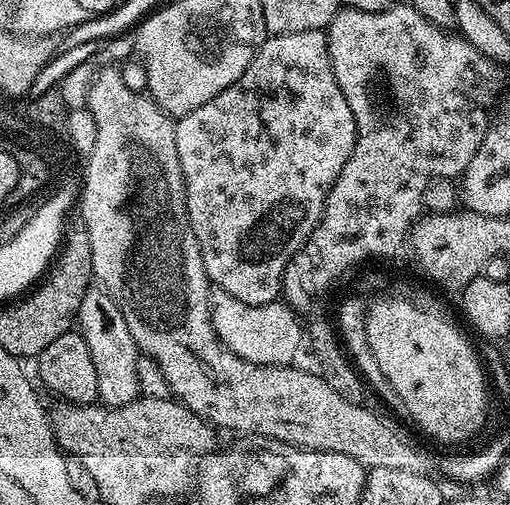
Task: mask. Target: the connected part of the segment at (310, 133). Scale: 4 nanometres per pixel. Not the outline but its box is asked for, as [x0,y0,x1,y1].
[175,31,355,307]

